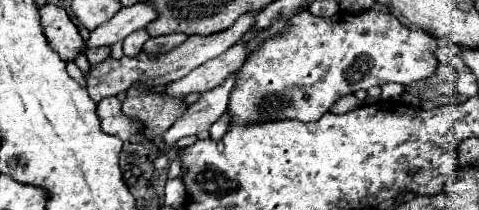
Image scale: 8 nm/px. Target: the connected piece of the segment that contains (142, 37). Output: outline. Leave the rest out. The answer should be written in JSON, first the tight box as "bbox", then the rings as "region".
{"bbox":[123,30,149,56],"region":[[[137,30],[133,34],[129,34],[125,40],[123,40],[123,52],[127,56],[137,56],[141,52],[141,46],[149,40],[149,34],[145,30]]]}

